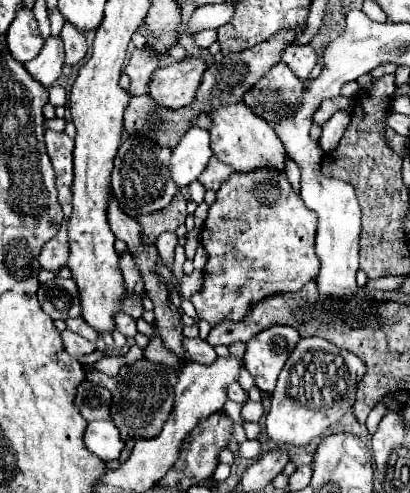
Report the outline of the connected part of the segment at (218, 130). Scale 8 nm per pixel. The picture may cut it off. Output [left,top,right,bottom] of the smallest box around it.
[209,101,285,171]

